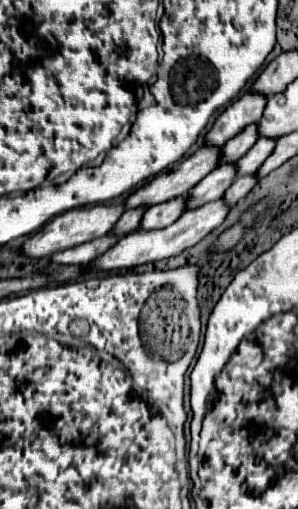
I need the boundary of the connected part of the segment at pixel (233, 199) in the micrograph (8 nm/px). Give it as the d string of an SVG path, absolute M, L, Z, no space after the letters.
M249 174L249 176L239 176L231 186L229 186L229 192L225 192L225 202L227 204L237 204L241 198L247 196L247 192L259 182L257 174Z

